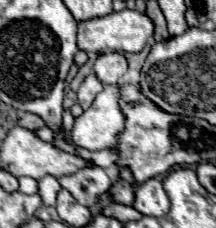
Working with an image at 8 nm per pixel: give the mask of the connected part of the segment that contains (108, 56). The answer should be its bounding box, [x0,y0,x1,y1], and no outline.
[94,53,128,85]

